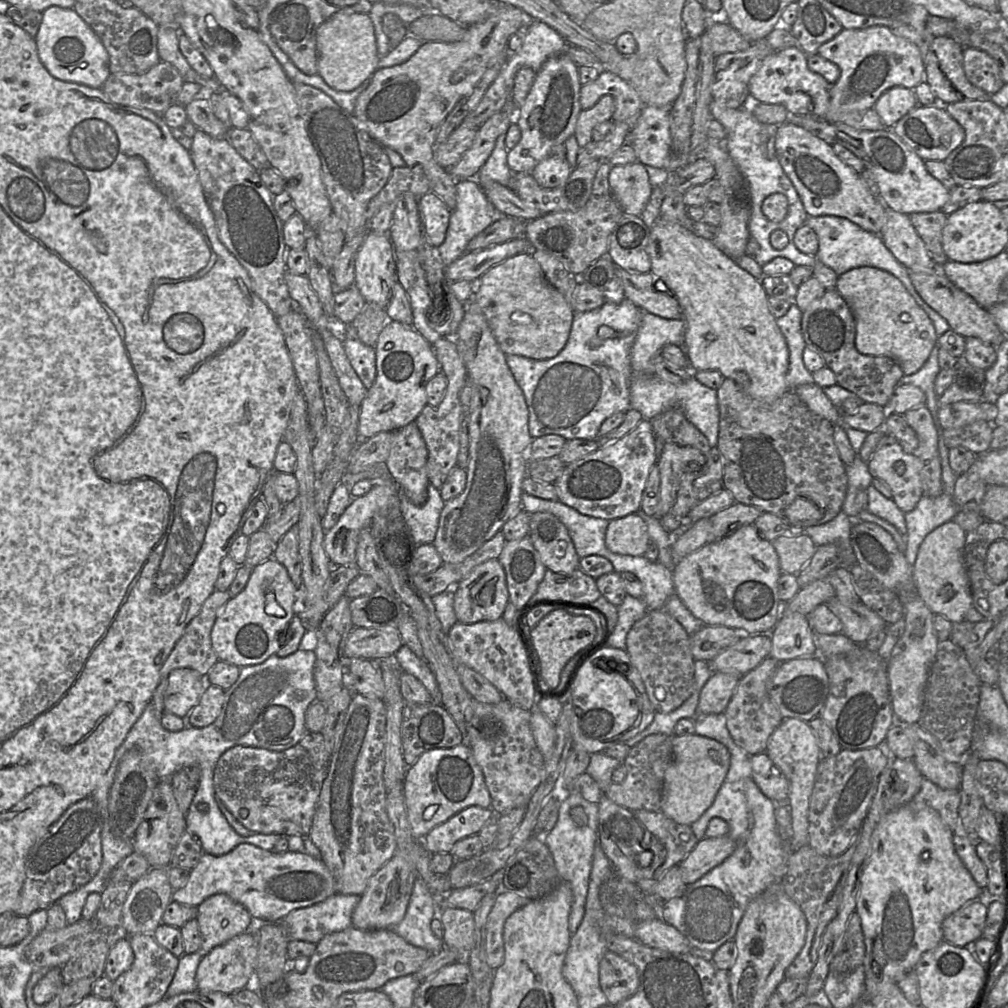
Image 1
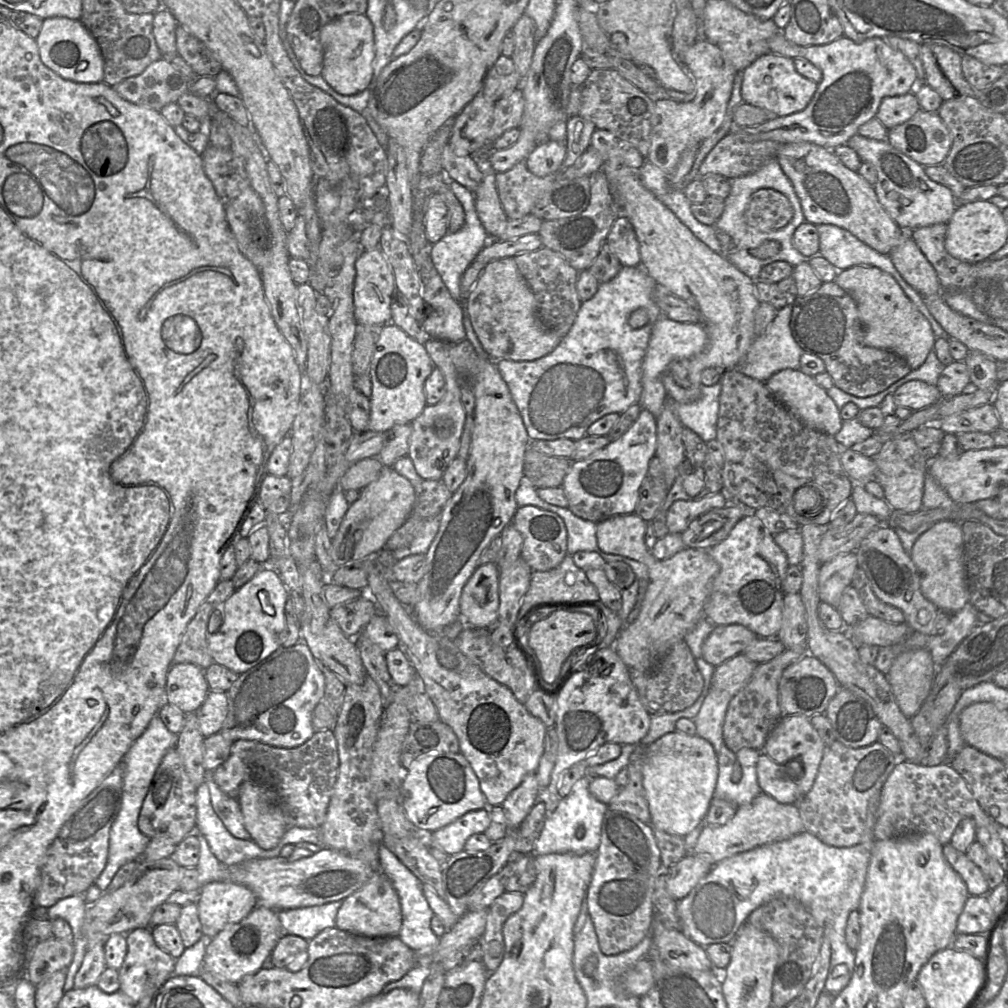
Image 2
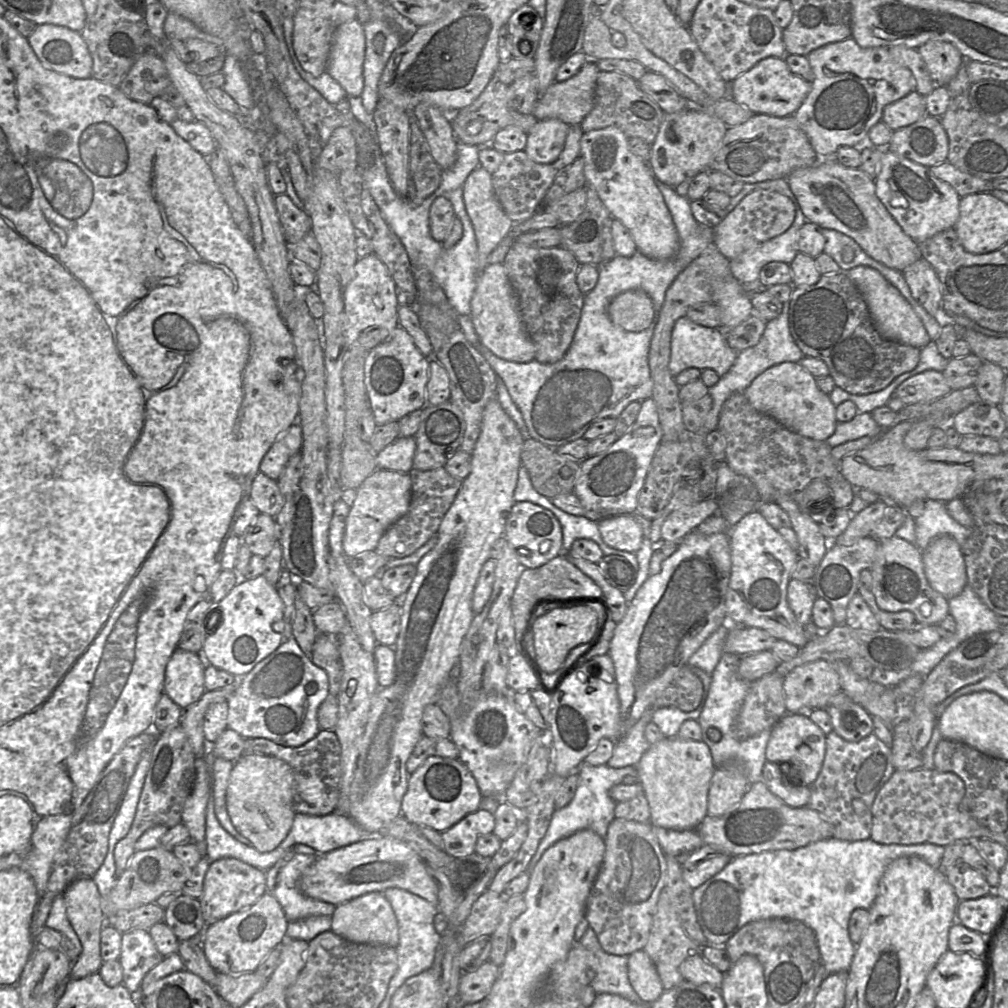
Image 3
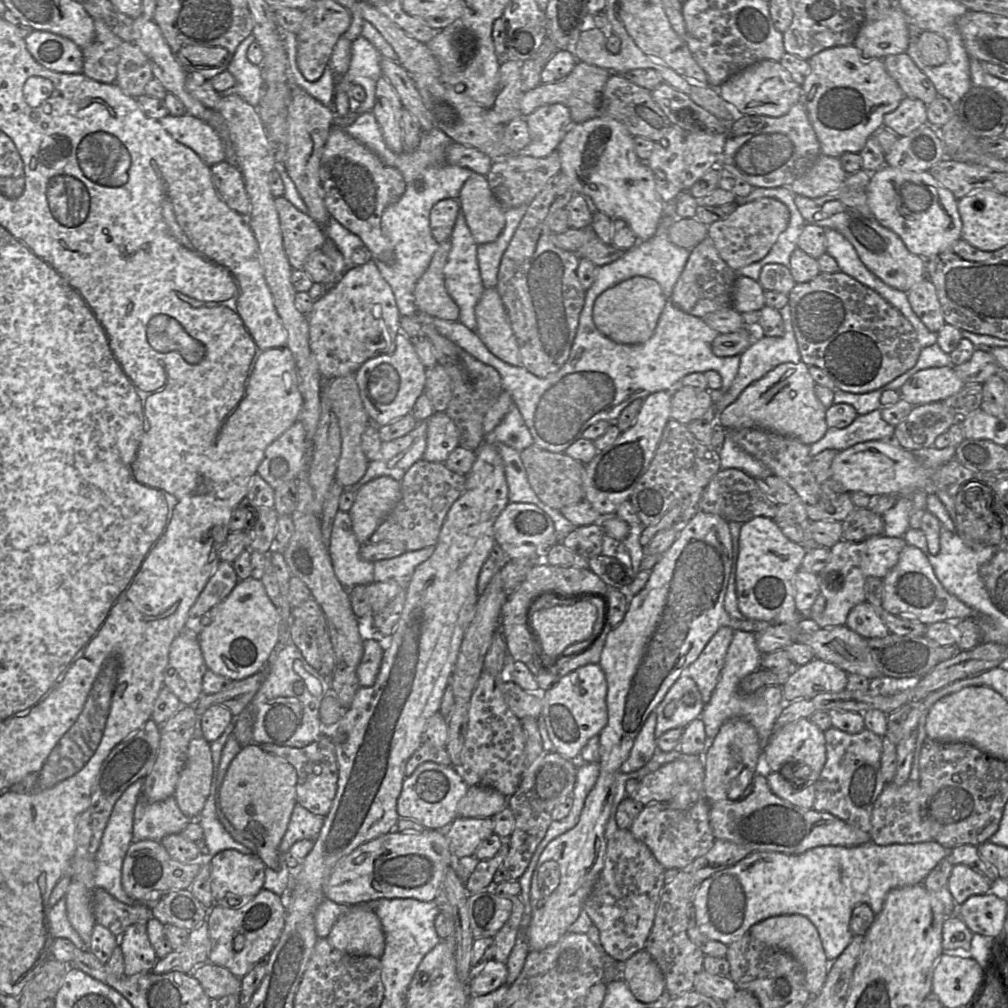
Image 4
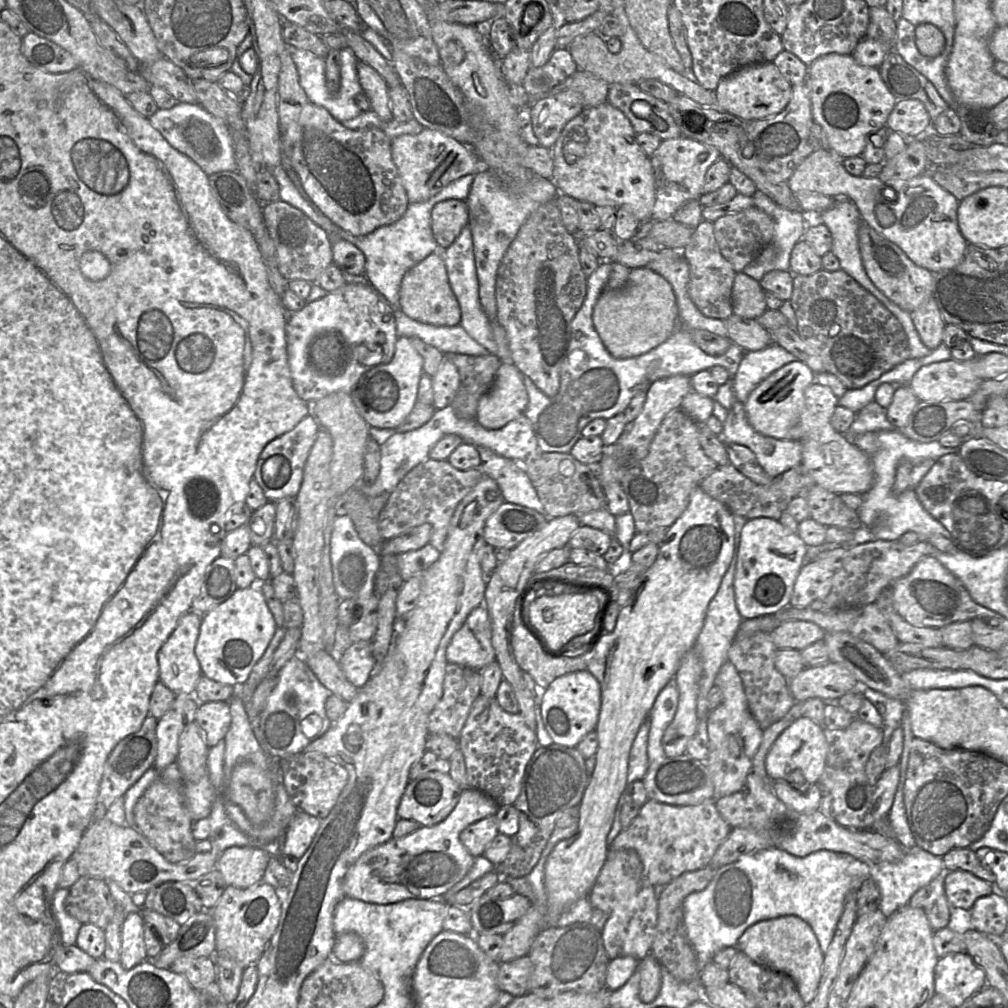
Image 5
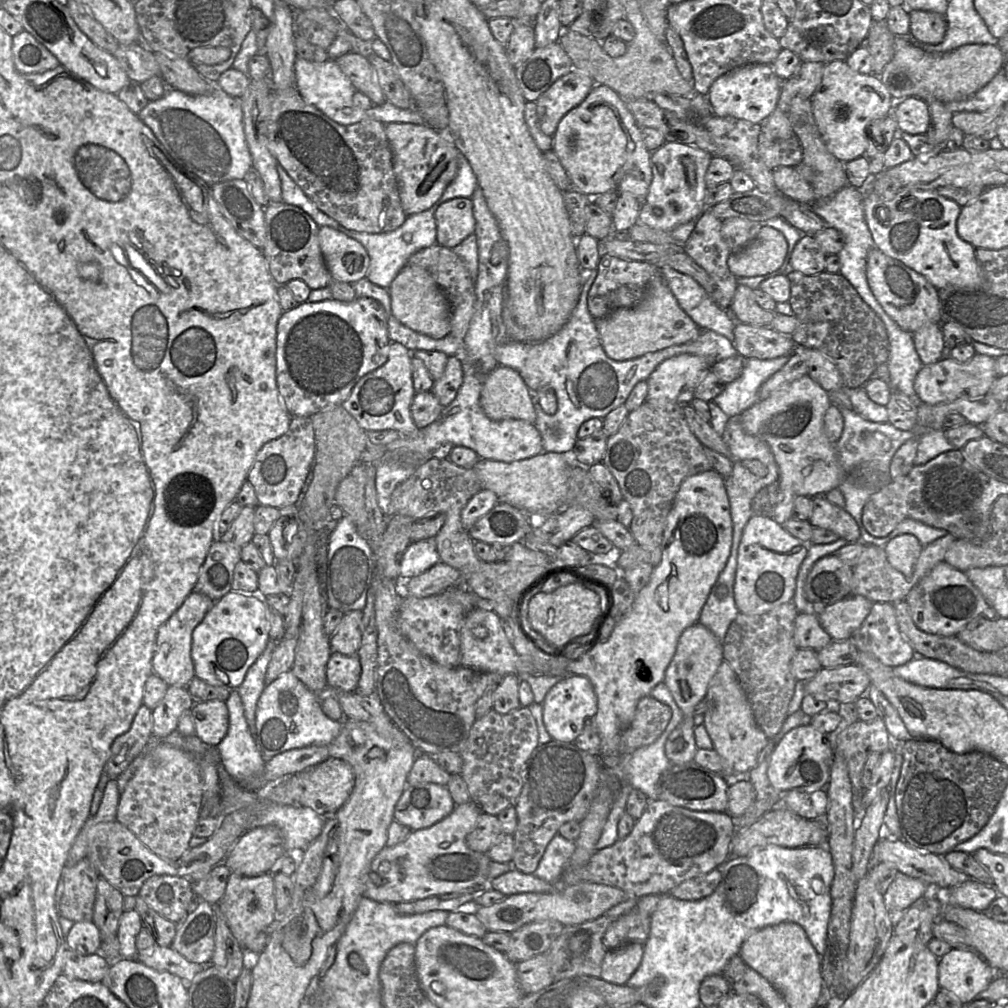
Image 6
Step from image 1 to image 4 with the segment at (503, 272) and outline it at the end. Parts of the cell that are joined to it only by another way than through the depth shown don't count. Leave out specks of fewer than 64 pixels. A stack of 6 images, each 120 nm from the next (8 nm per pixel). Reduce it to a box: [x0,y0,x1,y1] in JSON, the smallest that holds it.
[475,287,522,366]

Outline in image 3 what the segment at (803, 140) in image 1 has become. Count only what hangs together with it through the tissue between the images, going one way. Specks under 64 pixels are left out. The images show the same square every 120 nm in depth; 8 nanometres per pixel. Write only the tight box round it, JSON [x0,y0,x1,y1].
[787,157,921,272]

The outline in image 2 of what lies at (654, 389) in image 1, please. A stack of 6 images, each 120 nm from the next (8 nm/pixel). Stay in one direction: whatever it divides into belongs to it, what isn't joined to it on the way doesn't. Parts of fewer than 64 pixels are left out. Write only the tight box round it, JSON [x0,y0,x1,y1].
[674,381,721,443]

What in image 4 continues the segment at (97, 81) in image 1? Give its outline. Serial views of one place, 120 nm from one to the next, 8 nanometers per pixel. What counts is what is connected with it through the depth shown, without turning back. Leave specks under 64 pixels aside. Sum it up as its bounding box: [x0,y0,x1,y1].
[24,30,83,73]

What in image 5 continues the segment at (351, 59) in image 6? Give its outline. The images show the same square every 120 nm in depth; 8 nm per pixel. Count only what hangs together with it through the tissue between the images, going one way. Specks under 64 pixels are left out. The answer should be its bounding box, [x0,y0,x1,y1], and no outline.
[357,61,393,121]

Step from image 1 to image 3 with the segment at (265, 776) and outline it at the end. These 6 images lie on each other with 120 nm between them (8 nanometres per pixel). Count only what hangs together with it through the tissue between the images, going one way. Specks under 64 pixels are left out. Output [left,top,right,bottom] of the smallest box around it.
[242,730,342,816]

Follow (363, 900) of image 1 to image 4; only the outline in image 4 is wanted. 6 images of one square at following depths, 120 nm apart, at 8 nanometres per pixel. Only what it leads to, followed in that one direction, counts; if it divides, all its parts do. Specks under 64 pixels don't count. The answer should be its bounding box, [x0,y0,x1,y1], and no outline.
[327,906,385,958]

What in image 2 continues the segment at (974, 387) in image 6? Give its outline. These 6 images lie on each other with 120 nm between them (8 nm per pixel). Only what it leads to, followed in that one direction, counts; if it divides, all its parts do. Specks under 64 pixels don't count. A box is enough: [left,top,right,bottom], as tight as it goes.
[893,380,943,411]

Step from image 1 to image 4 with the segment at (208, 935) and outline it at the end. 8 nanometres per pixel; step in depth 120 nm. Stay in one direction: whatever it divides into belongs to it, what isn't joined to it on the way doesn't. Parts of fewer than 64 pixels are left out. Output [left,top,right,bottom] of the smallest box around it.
[209,850,265,903]

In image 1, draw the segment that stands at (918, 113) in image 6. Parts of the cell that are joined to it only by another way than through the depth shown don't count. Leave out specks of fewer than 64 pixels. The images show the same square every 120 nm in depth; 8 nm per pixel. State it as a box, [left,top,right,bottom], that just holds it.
[873,86,918,129]

